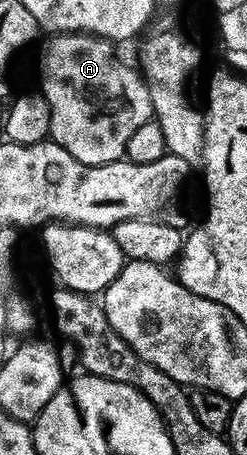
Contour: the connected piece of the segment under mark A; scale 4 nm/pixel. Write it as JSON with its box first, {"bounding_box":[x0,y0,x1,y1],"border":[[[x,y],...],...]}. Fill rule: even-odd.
{"bounding_box":[40,32,153,164],"border":[[[65,32],[51,37],[40,60],[40,76],[44,79],[42,95],[52,110],[51,139],[70,150],[83,164],[109,164],[121,159],[128,151],[134,130],[142,122],[153,119],[152,95],[148,81],[124,60],[116,57],[113,41],[86,32]]]}

